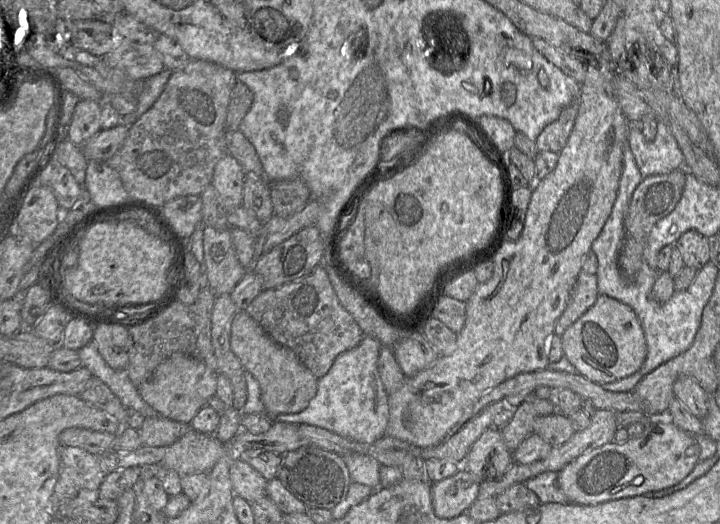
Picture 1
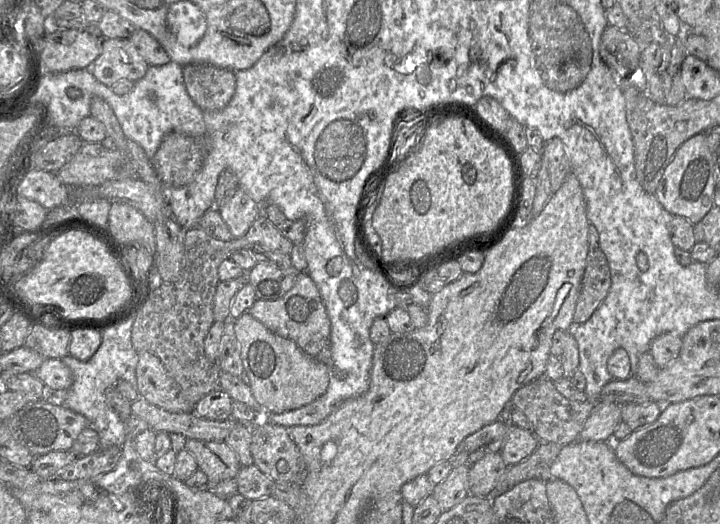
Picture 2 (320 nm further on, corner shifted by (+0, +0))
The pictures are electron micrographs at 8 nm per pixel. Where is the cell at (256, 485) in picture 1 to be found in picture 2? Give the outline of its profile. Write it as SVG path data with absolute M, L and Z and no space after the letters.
M187 439L185 449L195 457L198 469L207 475L209 488L235 478L241 468L237 454L225 441Z

